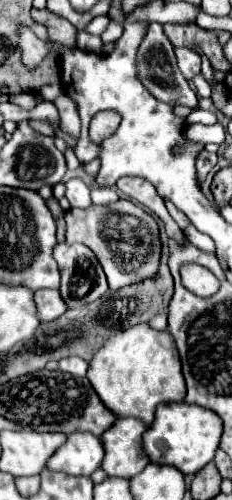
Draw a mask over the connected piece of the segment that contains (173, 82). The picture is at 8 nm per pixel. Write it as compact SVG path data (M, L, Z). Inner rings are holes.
M153 22L147 30L147 36L139 48L139 56L137 56L137 68L139 68L139 76L143 86L161 102L167 104L183 104L189 108L197 108L197 94L189 88L189 82L183 78L181 70L177 68L175 62L175 54L173 54L173 44L169 42L169 38L165 38L163 32L163 24Z

